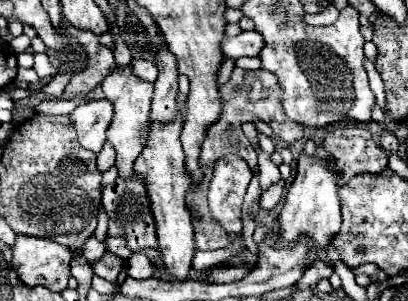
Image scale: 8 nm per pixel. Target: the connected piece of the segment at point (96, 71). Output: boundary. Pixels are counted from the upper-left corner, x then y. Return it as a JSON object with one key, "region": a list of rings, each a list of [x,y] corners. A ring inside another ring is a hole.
{"region":[[[63,20],[63,32],[69,38],[75,38],[89,58],[87,66],[71,78],[63,92],[63,100],[71,100],[75,96],[87,96],[89,92],[93,92],[103,82],[103,78],[115,68],[115,58],[111,48],[99,42],[99,36],[95,32],[79,30],[67,20]]]}

